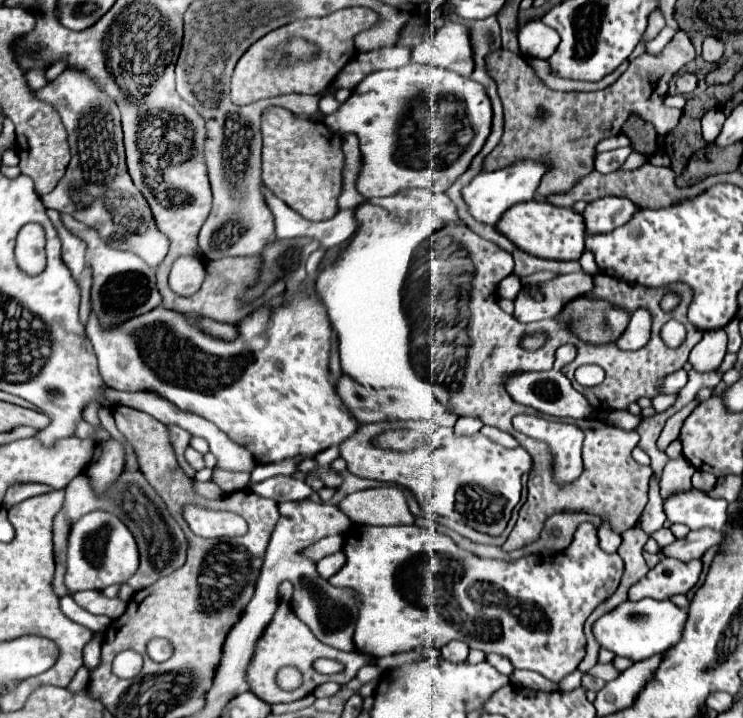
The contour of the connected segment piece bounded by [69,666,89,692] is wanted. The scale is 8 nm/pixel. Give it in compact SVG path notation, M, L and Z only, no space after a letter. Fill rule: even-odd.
M83 666L79 672L77 672L77 676L73 678L73 682L69 684L69 690L73 690L73 692L77 692L77 690L81 690L81 688L85 688L89 684L89 672L87 672L87 668Z

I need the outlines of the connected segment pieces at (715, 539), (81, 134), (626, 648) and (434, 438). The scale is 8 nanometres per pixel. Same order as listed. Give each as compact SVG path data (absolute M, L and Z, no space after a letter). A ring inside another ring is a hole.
M701 528L695 532L689 532L687 538L683 540L675 540L669 548L663 548L663 556L671 556L671 558L679 558L679 560L693 560L693 558L701 558L711 546L719 546L723 542L723 532L711 530L711 528Z
M67 66L49 84L45 78L45 68L35 68L27 72L27 82L33 90L37 90L35 92L37 98L57 108L67 128L69 146L71 146L69 168L63 180L57 184L57 188L43 196L45 208L67 210L77 220L95 228L109 246L117 250L129 250L141 256L151 268L157 268L167 254L167 236L159 232L159 228L151 220L151 208L147 200L143 198L143 194L135 188L127 172L123 132L121 132L121 114L115 100L107 96L103 90L99 90L99 86L91 80L87 72L81 72L75 66L71 68ZM59 88L63 90L61 94L59 94ZM79 142L83 142L85 176L83 176L83 168L79 160L81 158Z
M639 600L639 602L623 602L619 604L613 612L601 616L595 626L595 638L599 640L599 644L607 650L613 650L617 656L627 656L635 662L645 660L653 654L665 652L671 646L675 646L681 640L681 632L683 626L687 622L687 612L677 608L673 602L669 600Z
M391 420L363 424L355 436L339 446L339 456L347 462L351 474L379 482L399 482L413 492L423 510L453 520L467 520L467 524L479 532L499 536L505 530L521 496L521 476L533 470L533 458L525 448L503 448L481 432L457 436L453 428L435 428L433 432L427 432L425 448L415 448L405 454L373 446L373 438L389 428L423 430L423 422Z

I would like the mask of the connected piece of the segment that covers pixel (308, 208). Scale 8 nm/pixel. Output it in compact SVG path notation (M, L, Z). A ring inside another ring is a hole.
M279 106L265 108L261 116L261 132L263 132L263 184L289 208L295 208L295 212L301 214L305 220L319 222L333 218L337 214L337 198L343 188L345 154L341 150L341 136L329 130L323 122L297 118L295 114Z

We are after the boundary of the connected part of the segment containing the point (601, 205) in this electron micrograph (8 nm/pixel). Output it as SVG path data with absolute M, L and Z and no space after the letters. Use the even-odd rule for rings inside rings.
M605 196L595 202L589 202L583 212L587 232L589 234L611 232L617 226L627 224L637 210L639 208L629 198L623 196Z

